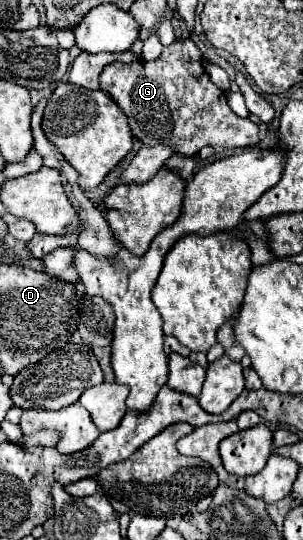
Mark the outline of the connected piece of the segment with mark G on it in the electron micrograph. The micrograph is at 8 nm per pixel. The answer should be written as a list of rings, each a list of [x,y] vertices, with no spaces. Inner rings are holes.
[[[186,39],[186,43],[182,41],[164,47],[162,55],[156,61],[136,61],[130,65],[114,61],[100,73],[100,89],[116,101],[116,105],[128,117],[132,135],[144,145],[170,145],[174,153],[180,153],[184,157],[194,157],[206,145],[214,147],[216,151],[254,147],[258,143],[258,125],[254,125],[250,119],[240,119],[228,107],[226,93],[210,81],[204,67],[200,65],[200,57],[202,53],[194,45],[194,41]]]

